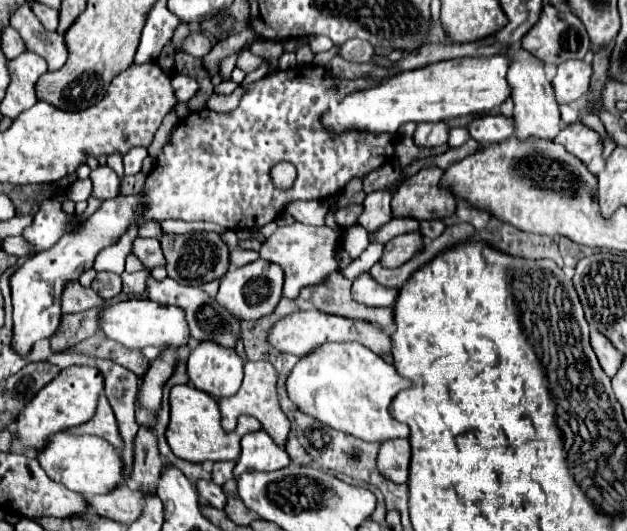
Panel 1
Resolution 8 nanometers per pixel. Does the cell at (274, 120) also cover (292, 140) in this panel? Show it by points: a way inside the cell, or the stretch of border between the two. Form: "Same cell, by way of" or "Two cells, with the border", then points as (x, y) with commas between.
Same cell, by way of (288, 135)

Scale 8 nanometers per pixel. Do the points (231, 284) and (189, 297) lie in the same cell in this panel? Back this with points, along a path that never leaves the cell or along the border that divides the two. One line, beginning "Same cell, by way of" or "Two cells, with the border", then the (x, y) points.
Two cells, with the border (216, 298), (218, 303), (223, 305), (223, 308), (226, 308), (235, 318), (242, 321)

